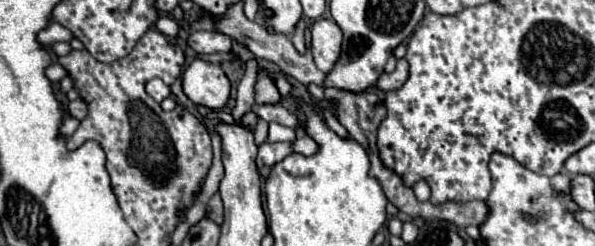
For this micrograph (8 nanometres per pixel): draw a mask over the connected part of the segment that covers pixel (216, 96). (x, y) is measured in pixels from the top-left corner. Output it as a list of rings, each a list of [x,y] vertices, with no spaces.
[[[196,59],[186,67],[182,87],[188,99],[208,109],[224,107],[230,97],[230,81],[222,67],[204,59]]]

